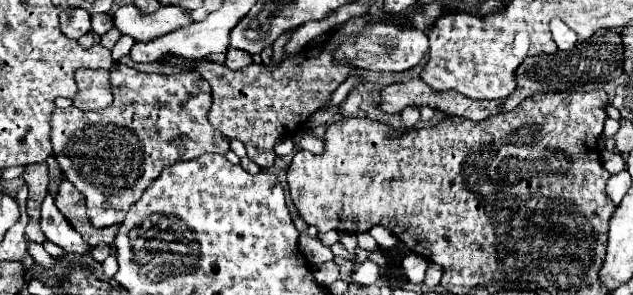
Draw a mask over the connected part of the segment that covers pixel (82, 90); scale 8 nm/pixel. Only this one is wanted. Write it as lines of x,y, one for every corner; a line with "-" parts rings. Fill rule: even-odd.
78,69
76,71
78,93
72,99
74,107
84,111
94,111
110,105
112,89
108,79
110,73
106,69

